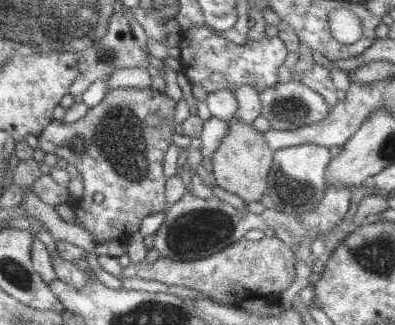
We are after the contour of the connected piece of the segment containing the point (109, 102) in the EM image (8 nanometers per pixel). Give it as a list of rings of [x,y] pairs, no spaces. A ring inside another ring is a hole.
[[[113,89],[106,91],[100,103],[87,108],[83,117],[71,123],[62,123],[52,119],[39,134],[37,147],[45,153],[53,153],[57,158],[65,159],[73,165],[81,176],[82,195],[69,204],[73,212],[73,224],[91,233],[95,244],[105,241],[117,241],[123,233],[135,233],[141,219],[147,215],[161,213],[167,208],[164,198],[165,178],[162,174],[162,161],[169,144],[172,143],[173,111],[175,102],[163,93],[147,89]],[[145,116],[157,116],[157,125],[147,127]]]

